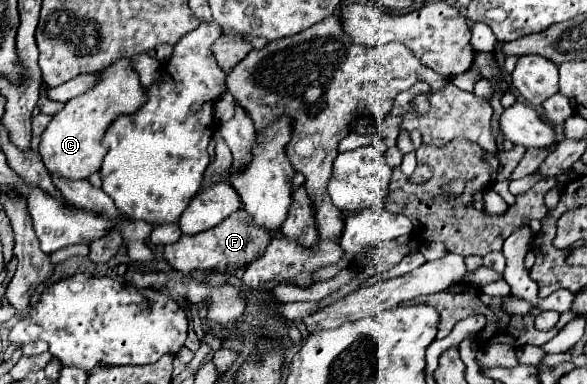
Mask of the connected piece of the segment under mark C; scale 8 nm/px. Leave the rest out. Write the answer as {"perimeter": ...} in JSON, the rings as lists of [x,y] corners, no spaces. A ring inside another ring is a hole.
{"perimeter":[[[119,59],[103,71],[103,81],[89,89],[87,93],[71,99],[65,107],[53,115],[49,127],[41,135],[39,155],[51,175],[65,177],[69,181],[87,179],[89,175],[101,169],[105,147],[101,145],[101,137],[105,135],[109,123],[121,113],[137,111],[145,103],[145,93],[141,89],[137,73],[131,69],[129,59]]]}

